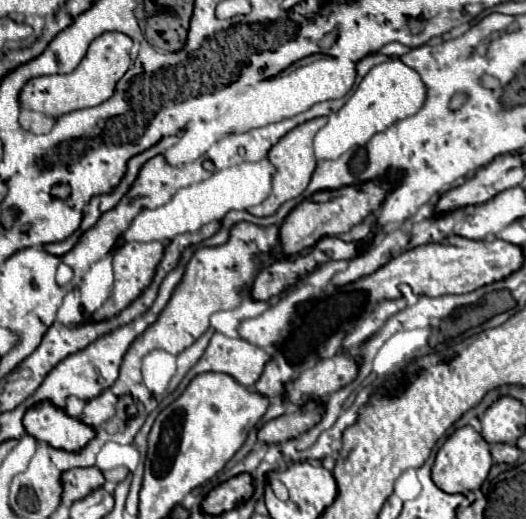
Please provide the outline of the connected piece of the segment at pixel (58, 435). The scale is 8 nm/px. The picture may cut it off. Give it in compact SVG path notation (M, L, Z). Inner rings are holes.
M49 400L29 408L23 424L27 434L35 436L39 442L47 442L53 448L65 448L67 452L81 452L81 448L97 436L89 424L69 416L63 408L57 408Z

